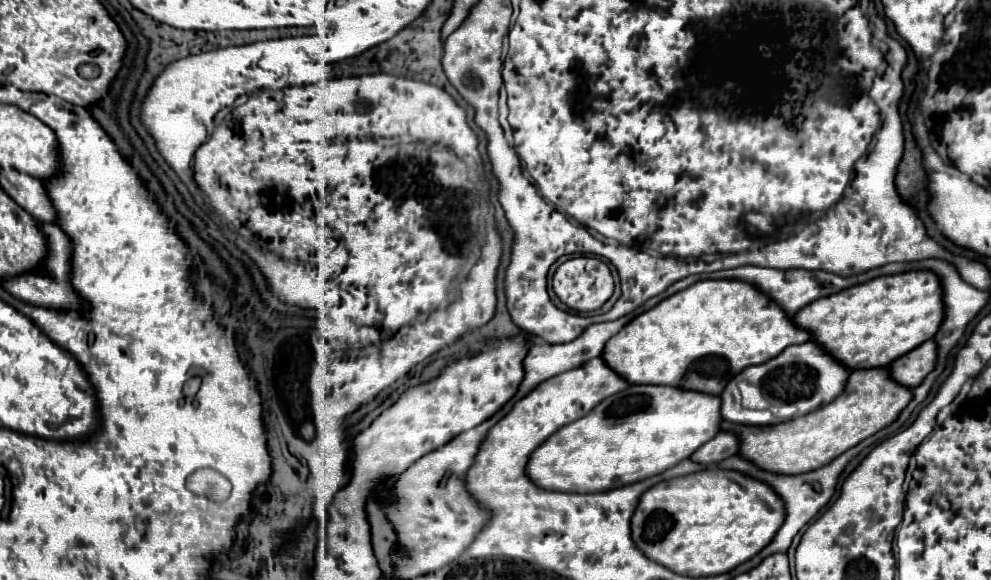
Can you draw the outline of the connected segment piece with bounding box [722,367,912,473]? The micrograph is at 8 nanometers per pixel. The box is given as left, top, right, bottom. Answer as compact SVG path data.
M888 367L860 369L852 371L846 389L840 397L804 417L796 417L792 421L766 427L730 425L722 421L722 431L734 431L742 439L740 455L752 459L758 467L778 473L804 473L820 465L826 465L834 457L864 441L866 437L888 427L892 421L898 419L898 415L910 401L912 391L896 383L890 377Z

